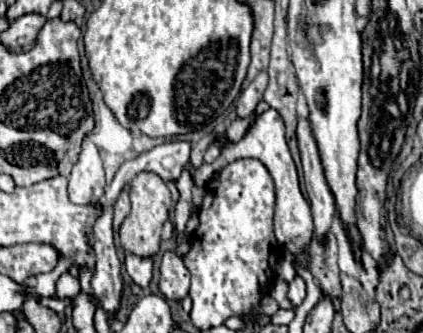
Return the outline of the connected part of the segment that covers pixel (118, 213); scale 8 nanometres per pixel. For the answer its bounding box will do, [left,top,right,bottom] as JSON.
[113,191,131,231]

